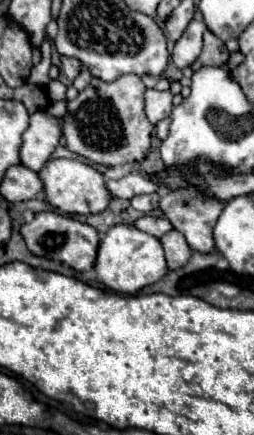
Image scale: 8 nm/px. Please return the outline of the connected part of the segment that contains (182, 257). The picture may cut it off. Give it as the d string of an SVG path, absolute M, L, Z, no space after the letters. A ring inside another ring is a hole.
M170 230L168 234L164 234L160 238L164 252L166 252L166 262L170 270L176 270L180 266L184 266L190 258L190 246L186 242L186 238L178 232L178 230Z

